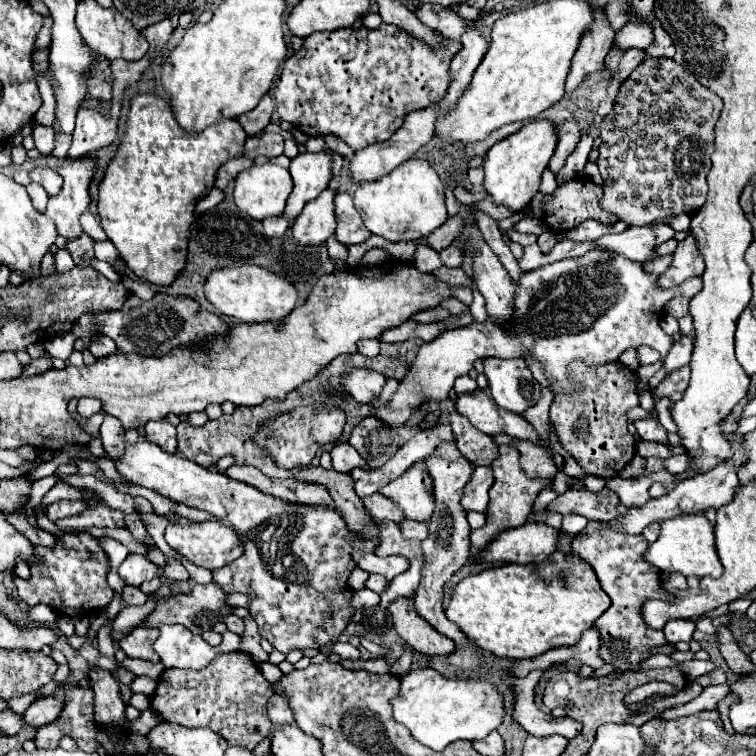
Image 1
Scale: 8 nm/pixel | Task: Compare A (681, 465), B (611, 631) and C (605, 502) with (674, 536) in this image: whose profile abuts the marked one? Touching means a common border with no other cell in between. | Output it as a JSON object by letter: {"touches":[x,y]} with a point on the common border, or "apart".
{"A":"apart","B":{"touches":[652,563]},"C":"apart"}

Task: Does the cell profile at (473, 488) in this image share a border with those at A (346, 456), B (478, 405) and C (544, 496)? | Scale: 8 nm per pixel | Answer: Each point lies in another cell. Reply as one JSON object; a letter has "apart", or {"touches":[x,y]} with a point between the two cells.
{"A":"apart","B":"apart","C":"apart"}

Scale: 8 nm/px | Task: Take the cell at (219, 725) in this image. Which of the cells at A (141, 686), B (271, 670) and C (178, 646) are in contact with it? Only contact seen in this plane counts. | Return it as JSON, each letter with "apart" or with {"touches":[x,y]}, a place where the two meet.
{"A":{"touches":[155,689]},"B":{"touches":[262,674]},"C":{"touches":[204,666]}}

